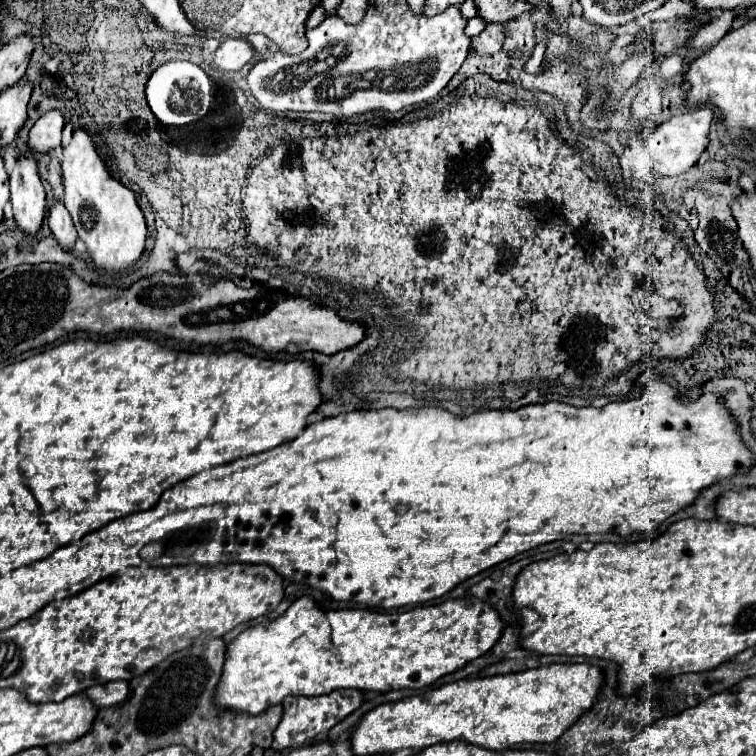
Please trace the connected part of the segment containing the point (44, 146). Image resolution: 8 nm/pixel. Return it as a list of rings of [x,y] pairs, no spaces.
[[[58,109],[48,111],[46,115],[42,115],[34,127],[30,129],[30,147],[34,153],[46,153],[50,149],[60,147],[60,139],[62,139],[62,129],[64,129],[64,115]]]

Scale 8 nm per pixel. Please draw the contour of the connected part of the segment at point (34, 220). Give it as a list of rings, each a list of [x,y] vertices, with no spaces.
[[[20,155],[10,173],[10,201],[14,219],[24,233],[36,233],[46,213],[46,193],[38,175],[38,159]]]

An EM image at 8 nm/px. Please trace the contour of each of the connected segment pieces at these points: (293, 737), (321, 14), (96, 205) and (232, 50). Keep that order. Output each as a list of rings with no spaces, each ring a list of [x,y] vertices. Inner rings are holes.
[[[336,689],[336,693],[328,693],[328,697],[286,697],[282,703],[284,717],[280,719],[280,725],[273,734],[274,741],[271,748],[278,752],[286,747],[312,743],[318,735],[328,733],[336,723],[354,713],[362,703],[364,697],[358,689]]]
[[[321,5],[316,6],[306,20],[306,28],[313,29],[317,27],[325,18],[327,18],[327,15],[323,7]]]
[[[86,129],[74,131],[70,143],[62,149],[62,155],[64,205],[70,211],[78,237],[86,243],[94,265],[112,273],[128,269],[140,259],[146,243],[146,223],[134,191],[110,175]]]
[[[228,37],[216,51],[214,61],[224,71],[238,71],[254,57],[254,53],[256,51],[248,45],[244,37]]]

